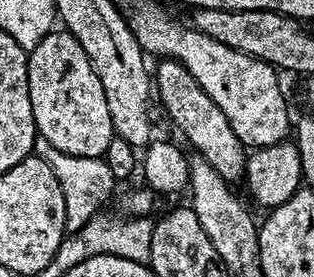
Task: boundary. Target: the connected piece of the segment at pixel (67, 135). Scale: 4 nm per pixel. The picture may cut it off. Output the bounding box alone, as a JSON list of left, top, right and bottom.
[29,30,113,158]

